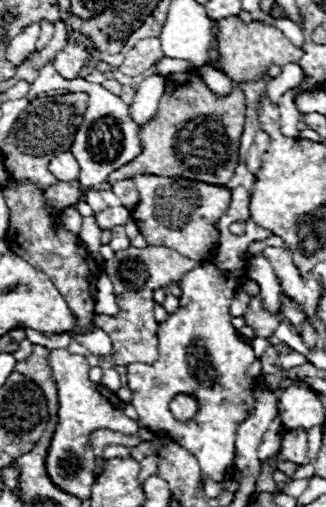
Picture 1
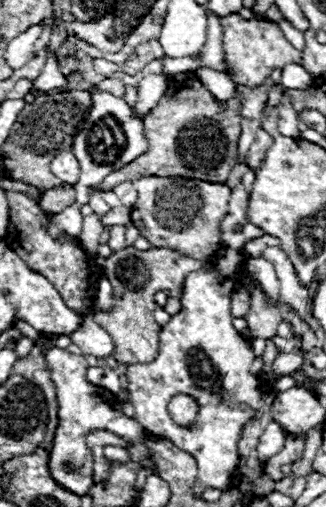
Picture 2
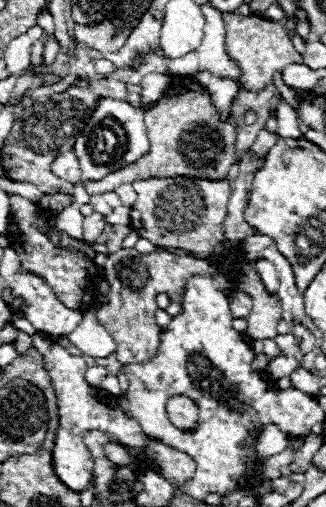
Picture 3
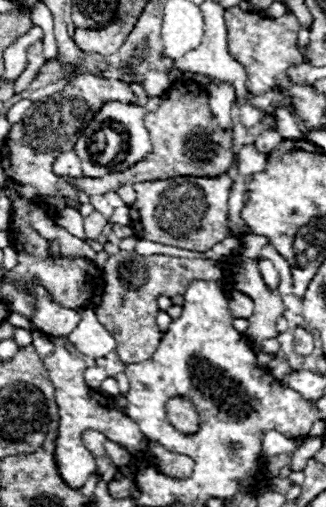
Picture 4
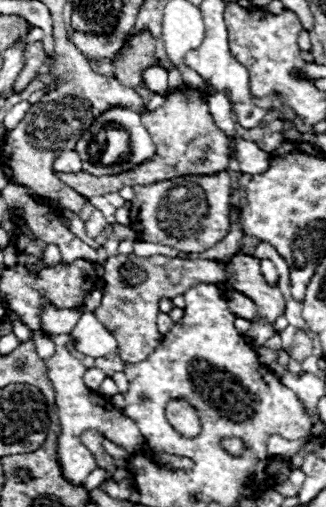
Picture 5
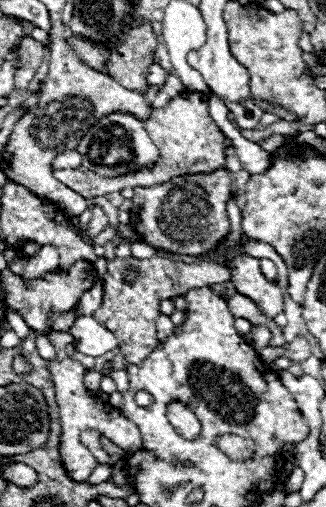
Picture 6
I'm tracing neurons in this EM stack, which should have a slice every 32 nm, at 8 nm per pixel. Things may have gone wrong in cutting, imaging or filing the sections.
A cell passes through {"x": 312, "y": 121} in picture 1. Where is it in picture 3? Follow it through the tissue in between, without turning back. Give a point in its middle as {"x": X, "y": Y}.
{"x": 313, "y": 117}

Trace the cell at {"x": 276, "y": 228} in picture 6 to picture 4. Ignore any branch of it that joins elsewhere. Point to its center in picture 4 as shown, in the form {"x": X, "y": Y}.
{"x": 302, "y": 202}

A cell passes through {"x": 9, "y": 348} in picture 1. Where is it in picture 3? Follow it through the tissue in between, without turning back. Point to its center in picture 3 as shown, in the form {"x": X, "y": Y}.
{"x": 9, "y": 336}

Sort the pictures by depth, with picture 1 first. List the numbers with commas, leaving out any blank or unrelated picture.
1, 2, 3, 4, 5, 6

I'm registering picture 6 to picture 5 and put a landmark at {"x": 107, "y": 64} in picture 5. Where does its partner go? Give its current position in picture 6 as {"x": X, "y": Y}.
{"x": 107, "y": 64}

